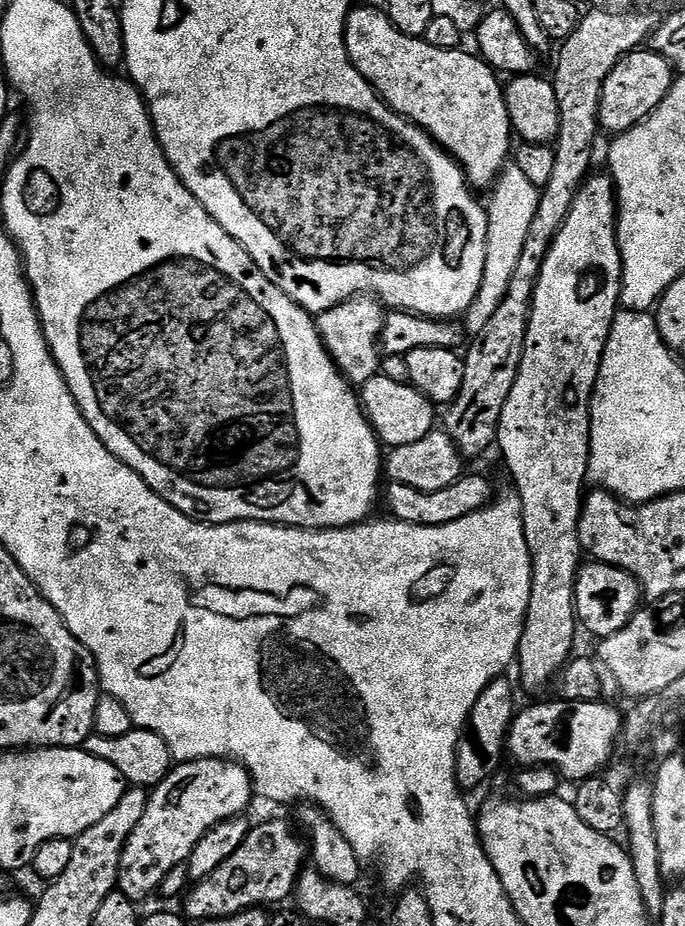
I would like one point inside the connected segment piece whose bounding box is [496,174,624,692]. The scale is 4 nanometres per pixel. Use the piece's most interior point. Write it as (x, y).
(544, 434)

